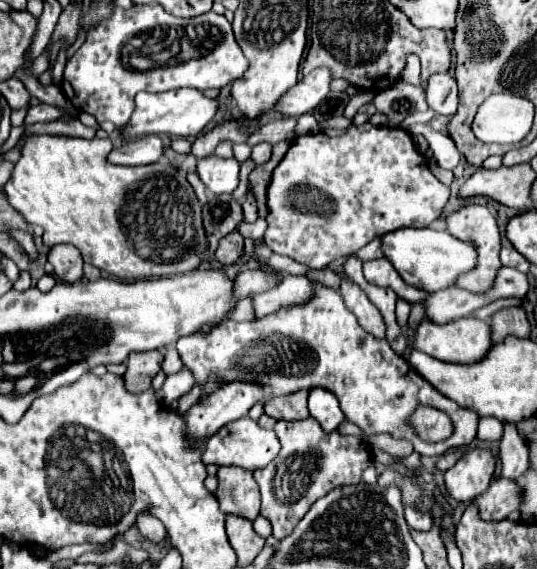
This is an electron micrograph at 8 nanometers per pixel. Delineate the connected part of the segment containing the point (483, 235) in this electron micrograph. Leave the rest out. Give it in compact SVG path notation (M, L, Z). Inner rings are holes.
M464 206L458 212L450 214L448 220L448 232L460 240L472 242L478 250L478 266L474 270L470 270L470 274L464 274L462 278L458 278L458 286L466 288L468 292L488 292L490 286L494 286L498 268L502 266L498 260L498 250L500 250L500 232L498 232L498 224L496 218L488 212L488 208L484 206Z

